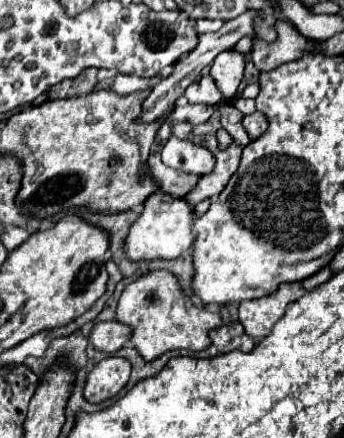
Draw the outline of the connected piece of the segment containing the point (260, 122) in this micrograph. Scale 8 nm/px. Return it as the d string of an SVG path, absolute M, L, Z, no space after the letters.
M252 113L252 115L246 115L244 119L242 119L242 125L244 125L244 129L246 129L246 133L248 133L248 137L250 139L258 139L264 131L266 131L266 127L268 127L268 121L266 121L266 117L262 115L262 113Z

